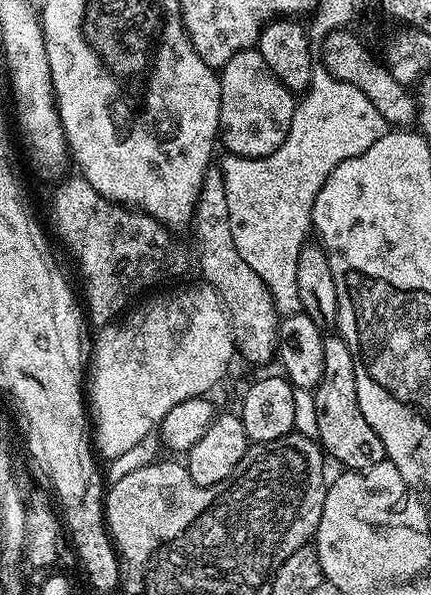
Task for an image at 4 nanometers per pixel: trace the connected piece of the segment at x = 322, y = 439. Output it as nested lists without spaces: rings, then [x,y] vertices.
[[[340,334],[326,335],[323,346],[323,378],[312,389],[312,394],[318,423],[316,439],[332,459],[334,456],[342,464],[342,469],[375,466],[386,459],[379,434],[371,430],[367,418],[363,418],[363,410],[359,410],[359,398],[355,390],[355,362],[351,358],[347,342]]]

